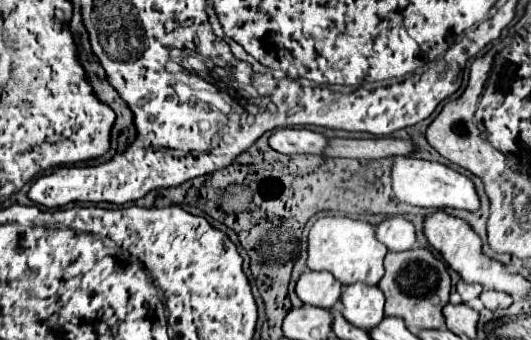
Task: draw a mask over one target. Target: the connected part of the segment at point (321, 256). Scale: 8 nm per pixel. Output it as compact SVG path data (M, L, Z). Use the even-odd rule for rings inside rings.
M329 215L315 221L309 231L309 257L307 267L313 271L329 271L343 285L365 283L369 287L379 285L383 279L383 259L387 255L387 247L377 241L375 227L367 221L349 219L343 215Z

